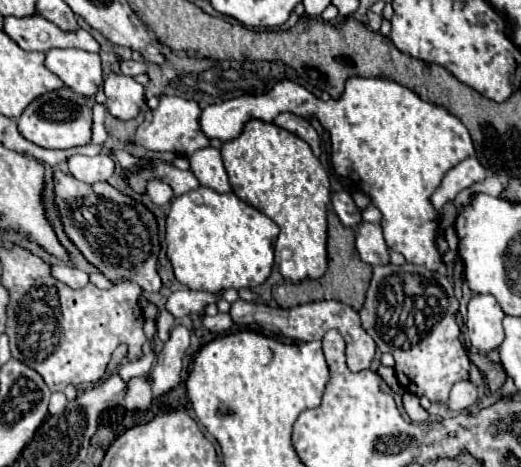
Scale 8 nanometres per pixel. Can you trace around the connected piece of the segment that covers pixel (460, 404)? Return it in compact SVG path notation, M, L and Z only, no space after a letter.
M458 382L450 390L450 398L446 404L450 410L462 412L462 410L470 408L476 400L478 400L478 388L472 382Z

